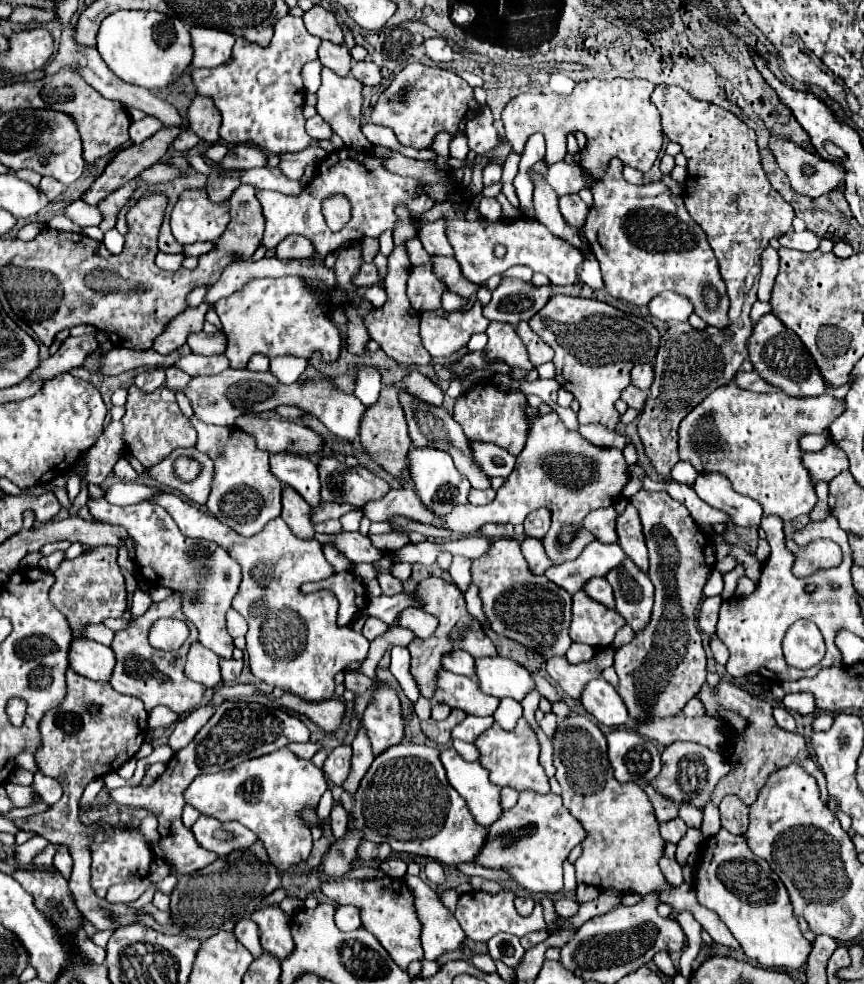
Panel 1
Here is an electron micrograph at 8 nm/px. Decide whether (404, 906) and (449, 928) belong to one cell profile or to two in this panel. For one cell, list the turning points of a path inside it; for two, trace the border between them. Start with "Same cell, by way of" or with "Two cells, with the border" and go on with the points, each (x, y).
Two cells, with the border (404, 879), (415, 895), (417, 914), (422, 922), (421, 944), (423, 947), (423, 958)

